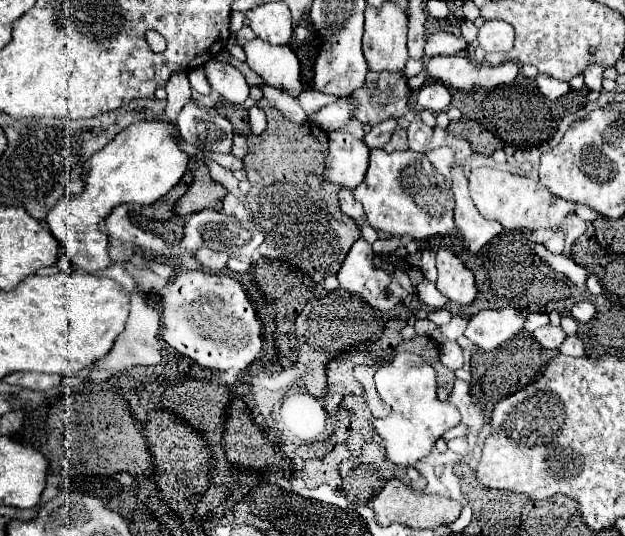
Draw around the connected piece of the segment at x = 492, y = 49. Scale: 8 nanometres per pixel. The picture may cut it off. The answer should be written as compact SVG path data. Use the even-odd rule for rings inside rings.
M485 21L479 27L479 47L487 53L505 53L513 49L513 27L505 21Z

